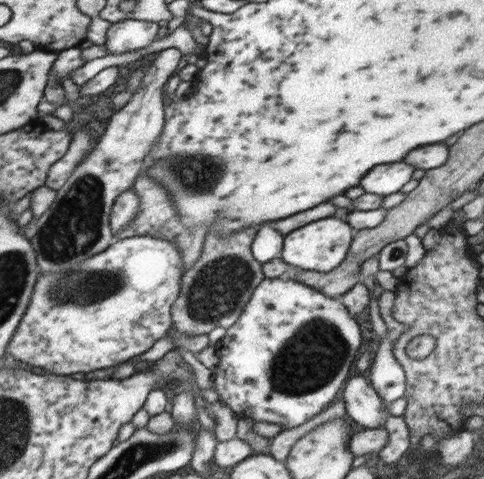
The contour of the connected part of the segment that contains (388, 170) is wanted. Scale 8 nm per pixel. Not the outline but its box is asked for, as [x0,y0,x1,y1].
[360,161,414,196]

